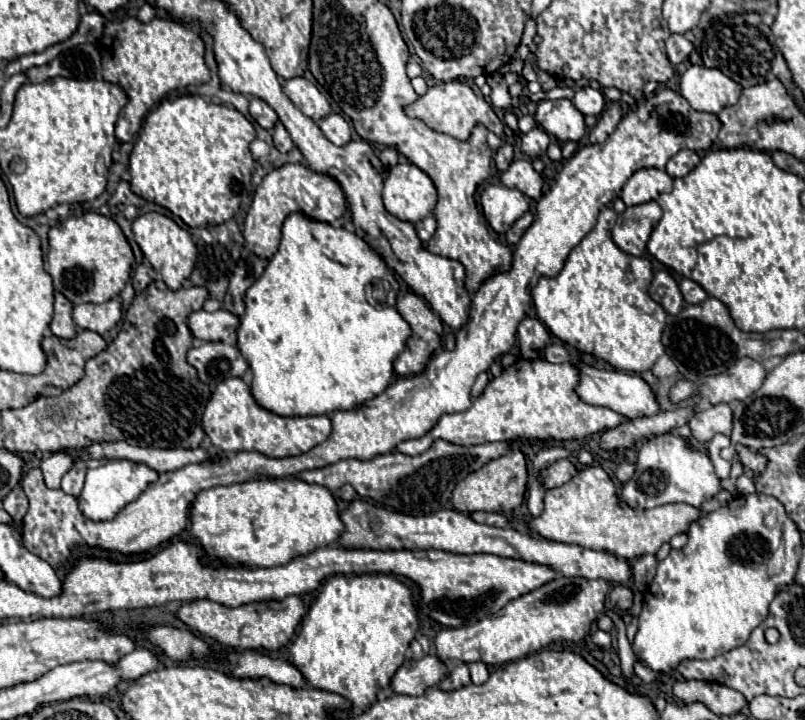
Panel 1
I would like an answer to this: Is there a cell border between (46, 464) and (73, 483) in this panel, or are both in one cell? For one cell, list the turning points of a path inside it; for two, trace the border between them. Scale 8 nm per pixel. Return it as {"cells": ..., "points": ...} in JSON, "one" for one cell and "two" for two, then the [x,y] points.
{"cells":"two","points":[[60,488],[62,478],[65,476],[65,473],[69,471],[70,466],[72,466],[72,464],[77,460],[77,457]]}

